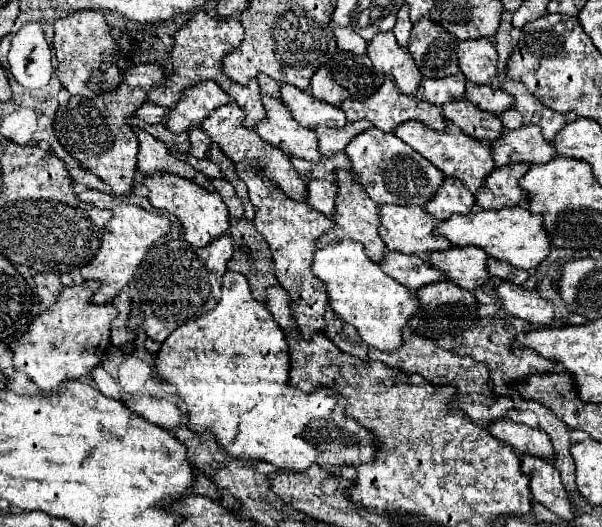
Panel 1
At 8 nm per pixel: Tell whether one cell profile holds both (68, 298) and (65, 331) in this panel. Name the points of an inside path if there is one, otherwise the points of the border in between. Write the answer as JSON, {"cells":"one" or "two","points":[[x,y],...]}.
{"cells":"one","points":[[63,315]]}

